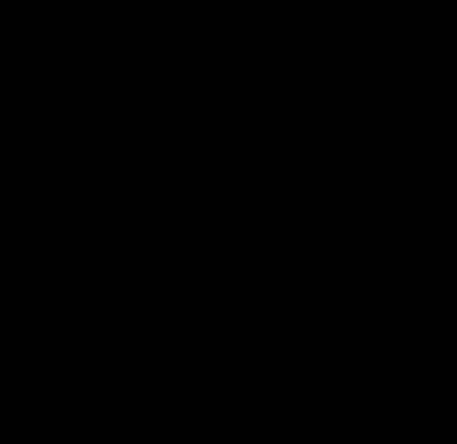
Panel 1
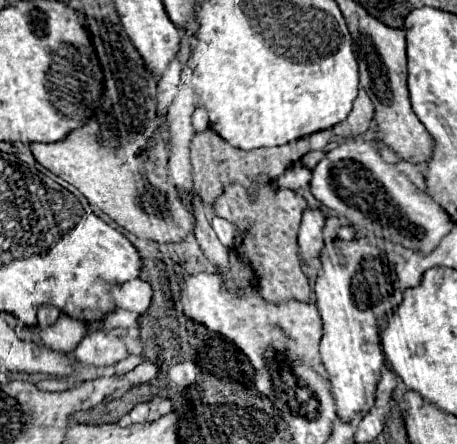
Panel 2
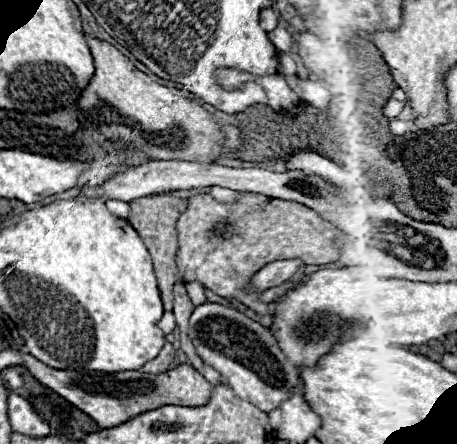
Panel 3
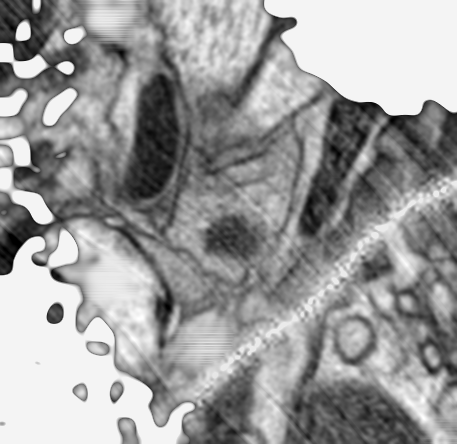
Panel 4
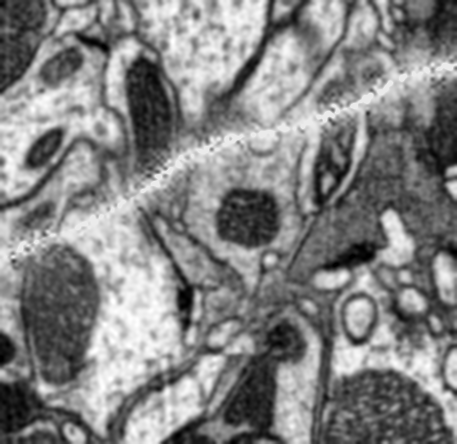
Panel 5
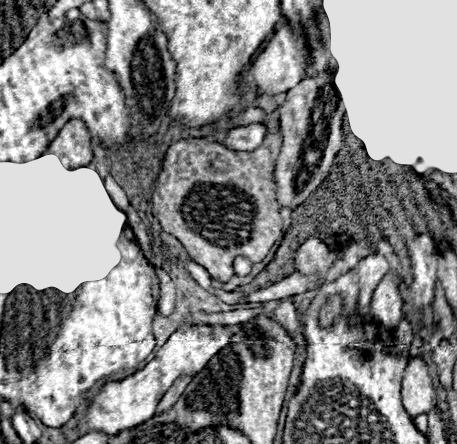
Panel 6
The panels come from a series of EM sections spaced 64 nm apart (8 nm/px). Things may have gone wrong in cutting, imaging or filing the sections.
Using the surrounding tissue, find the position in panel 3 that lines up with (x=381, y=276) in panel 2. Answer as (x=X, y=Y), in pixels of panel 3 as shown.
(x=308, y=337)

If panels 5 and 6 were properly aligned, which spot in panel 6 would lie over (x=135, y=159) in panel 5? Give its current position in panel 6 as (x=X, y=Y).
(x=125, y=134)

